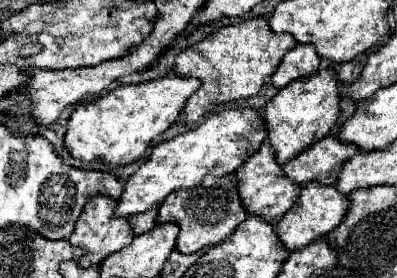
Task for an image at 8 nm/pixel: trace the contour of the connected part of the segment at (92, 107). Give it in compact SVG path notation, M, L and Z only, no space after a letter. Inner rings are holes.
M170 74L160 80L150 80L144 84L118 86L116 90L98 96L94 100L84 100L70 114L64 134L66 150L84 162L100 160L112 166L126 166L144 156L150 142L168 130L180 116L186 100L200 88L196 78L182 78Z

